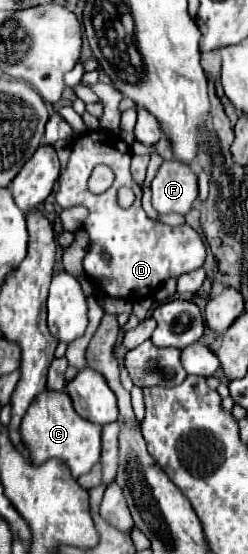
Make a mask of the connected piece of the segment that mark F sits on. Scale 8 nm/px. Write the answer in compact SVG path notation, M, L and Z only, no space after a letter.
M168 160L158 168L152 180L152 206L158 214L182 214L192 210L192 202L198 198L196 174L188 164Z

